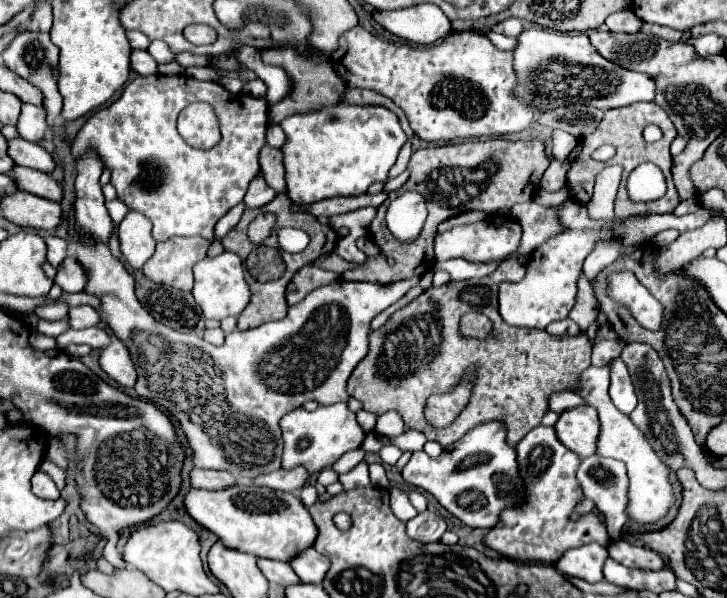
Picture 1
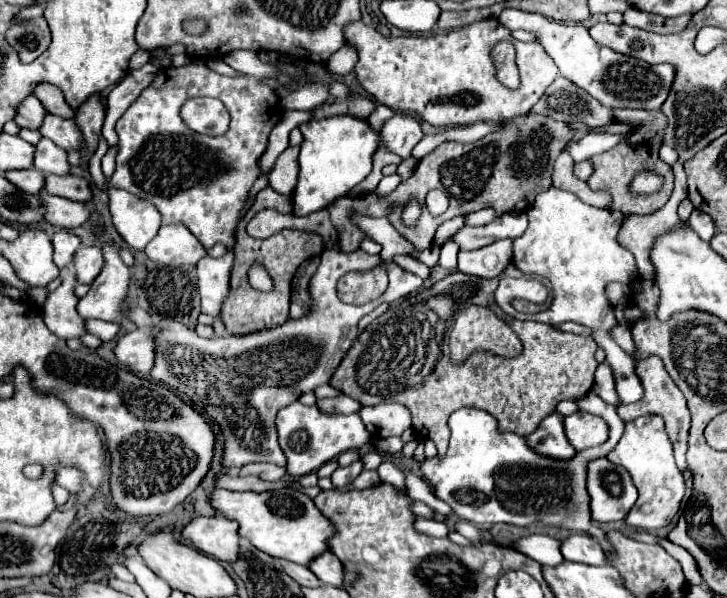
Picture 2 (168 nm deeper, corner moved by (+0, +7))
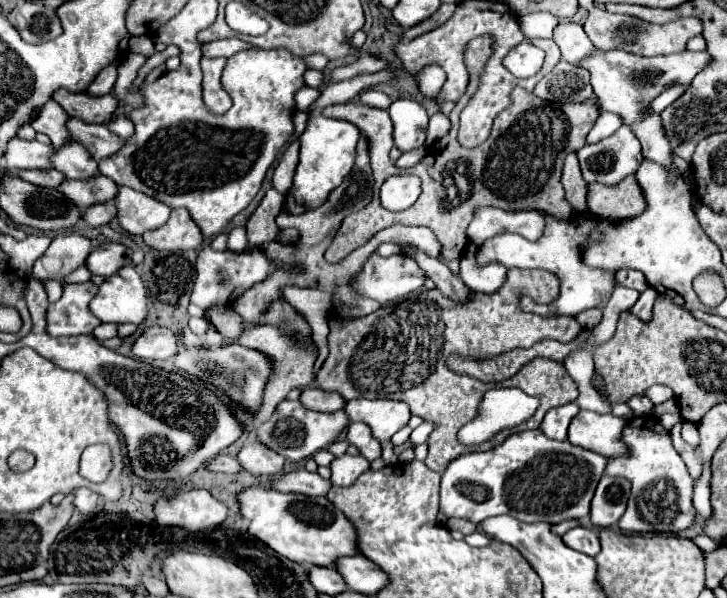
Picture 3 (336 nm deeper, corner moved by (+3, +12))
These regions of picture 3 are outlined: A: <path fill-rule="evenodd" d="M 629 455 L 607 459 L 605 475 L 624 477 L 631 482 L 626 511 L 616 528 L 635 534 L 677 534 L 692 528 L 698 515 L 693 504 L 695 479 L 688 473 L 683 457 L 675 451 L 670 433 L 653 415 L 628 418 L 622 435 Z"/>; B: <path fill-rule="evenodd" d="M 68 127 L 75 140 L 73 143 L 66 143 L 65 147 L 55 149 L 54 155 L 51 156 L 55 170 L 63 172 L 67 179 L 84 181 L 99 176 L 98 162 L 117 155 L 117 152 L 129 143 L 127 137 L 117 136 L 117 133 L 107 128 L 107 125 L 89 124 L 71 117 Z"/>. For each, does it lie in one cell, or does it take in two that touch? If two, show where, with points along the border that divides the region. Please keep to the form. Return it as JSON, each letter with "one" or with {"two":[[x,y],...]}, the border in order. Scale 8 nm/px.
{"A":"one","B":{"two":[[75,138],[87,150],[97,162]]}}

